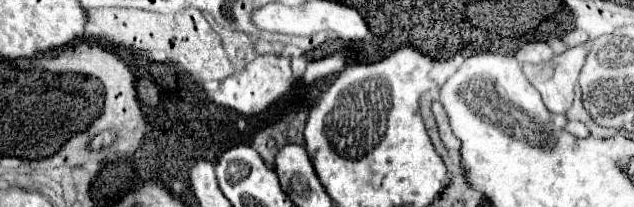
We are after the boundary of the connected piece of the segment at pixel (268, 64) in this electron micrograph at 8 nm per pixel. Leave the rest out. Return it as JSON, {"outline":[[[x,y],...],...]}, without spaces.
{"outline":[[[257,56],[243,72],[237,72],[221,82],[219,92],[215,94],[215,104],[231,108],[241,116],[257,116],[257,114],[265,112],[271,104],[275,104],[277,100],[287,96],[291,92],[293,84],[295,84],[295,78],[293,78],[287,58]]]}

